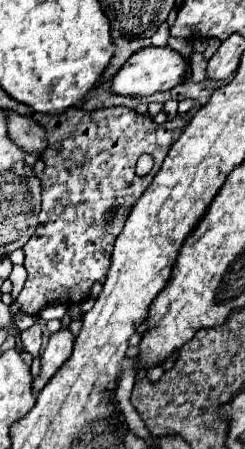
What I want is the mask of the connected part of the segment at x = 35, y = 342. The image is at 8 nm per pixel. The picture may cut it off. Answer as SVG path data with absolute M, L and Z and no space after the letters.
M39 323L21 331L21 343L23 343L23 349L29 351L33 357L39 355L39 349L41 349L41 327L39 327Z

